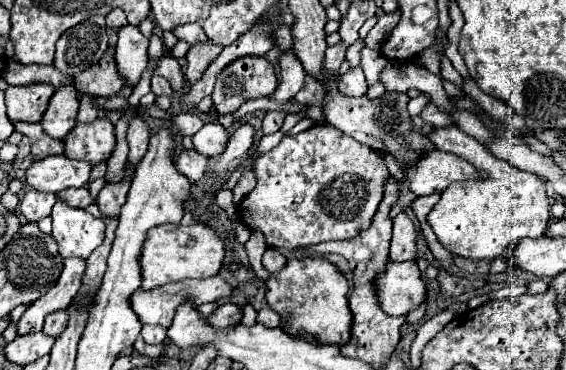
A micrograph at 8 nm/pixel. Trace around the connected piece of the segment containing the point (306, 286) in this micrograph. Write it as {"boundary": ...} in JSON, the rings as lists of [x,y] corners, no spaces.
{"boundary":[[[322,257],[290,259],[282,273],[276,273],[266,281],[266,301],[280,313],[282,329],[294,339],[302,339],[300,331],[304,331],[322,345],[346,345],[350,341],[354,315],[348,309],[346,293],[346,277]]]}

